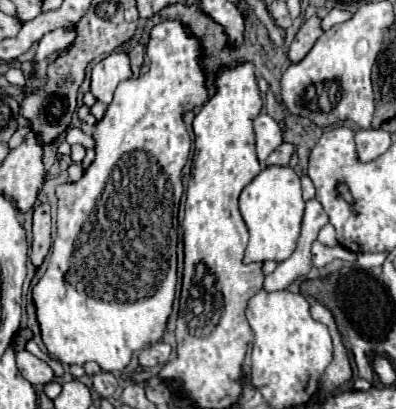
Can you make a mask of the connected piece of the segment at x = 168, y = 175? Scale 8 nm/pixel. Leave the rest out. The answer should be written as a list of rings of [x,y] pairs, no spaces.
[[[166,20],[154,26],[148,58],[150,70],[138,80],[118,84],[112,104],[94,128],[96,158],[78,182],[56,188],[58,232],[46,274],[32,290],[42,340],[48,354],[62,364],[96,362],[104,372],[120,372],[134,352],[162,338],[174,304],[177,284],[178,204],[182,168],[190,154],[190,136],[182,114],[208,100],[204,74],[198,66],[200,44],[182,22]]]

